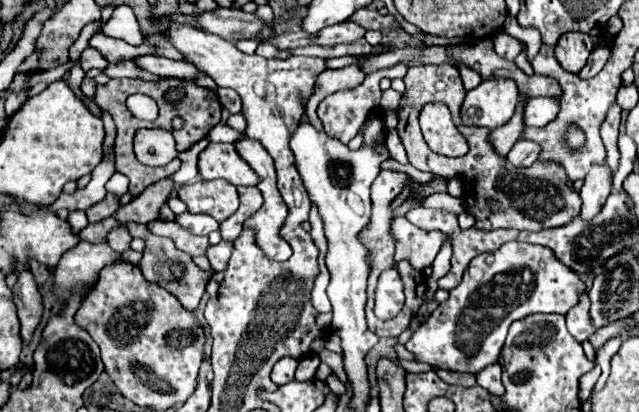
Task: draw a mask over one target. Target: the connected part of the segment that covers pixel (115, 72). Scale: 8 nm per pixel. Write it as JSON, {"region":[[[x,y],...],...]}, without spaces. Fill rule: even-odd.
{"region":[[[132,60],[122,61],[117,63],[117,65],[109,64],[106,69],[104,69],[104,75],[109,78],[139,78],[146,81],[158,81],[165,78],[138,68]]]}

